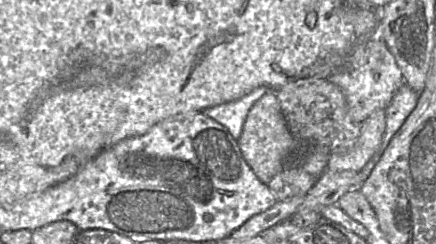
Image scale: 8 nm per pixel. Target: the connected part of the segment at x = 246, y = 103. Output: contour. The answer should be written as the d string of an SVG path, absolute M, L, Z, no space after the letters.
M257 87L240 99L209 107L201 112L226 127L230 134L237 140L241 136L249 110L268 91L269 88L267 87Z

